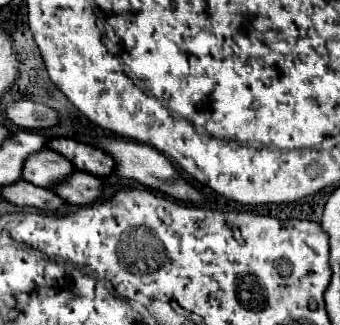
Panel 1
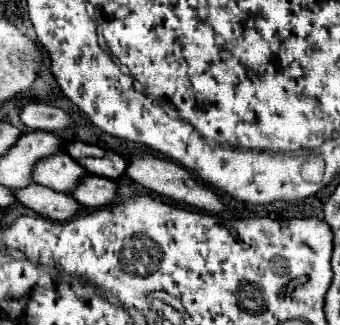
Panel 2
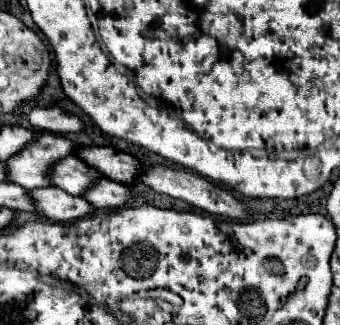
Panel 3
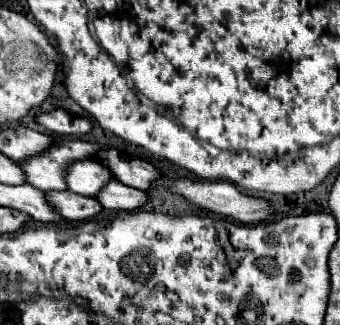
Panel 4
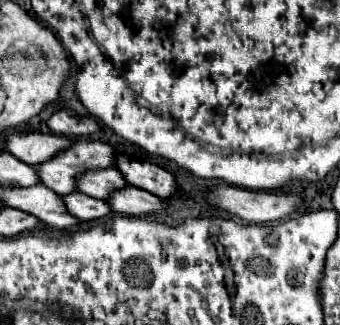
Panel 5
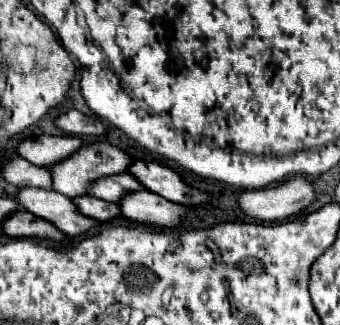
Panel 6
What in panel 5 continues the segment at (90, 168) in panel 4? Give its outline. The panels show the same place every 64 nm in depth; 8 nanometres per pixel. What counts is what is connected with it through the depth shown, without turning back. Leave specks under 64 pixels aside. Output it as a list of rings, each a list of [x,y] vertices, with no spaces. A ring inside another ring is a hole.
[[[106,168],[106,172],[84,172],[84,176],[80,176],[80,184],[76,186],[78,192],[84,192],[92,198],[108,200],[112,192],[126,188],[128,182],[122,172],[118,172],[118,168]]]

